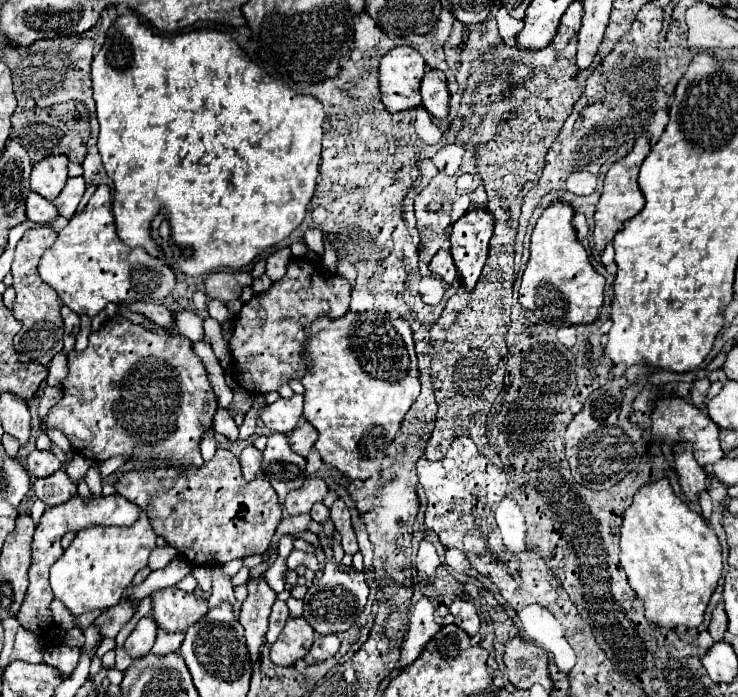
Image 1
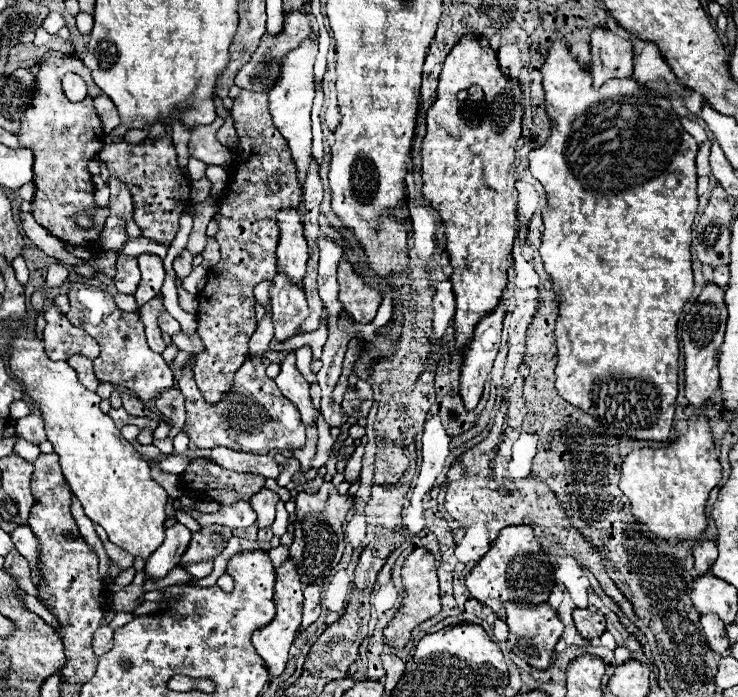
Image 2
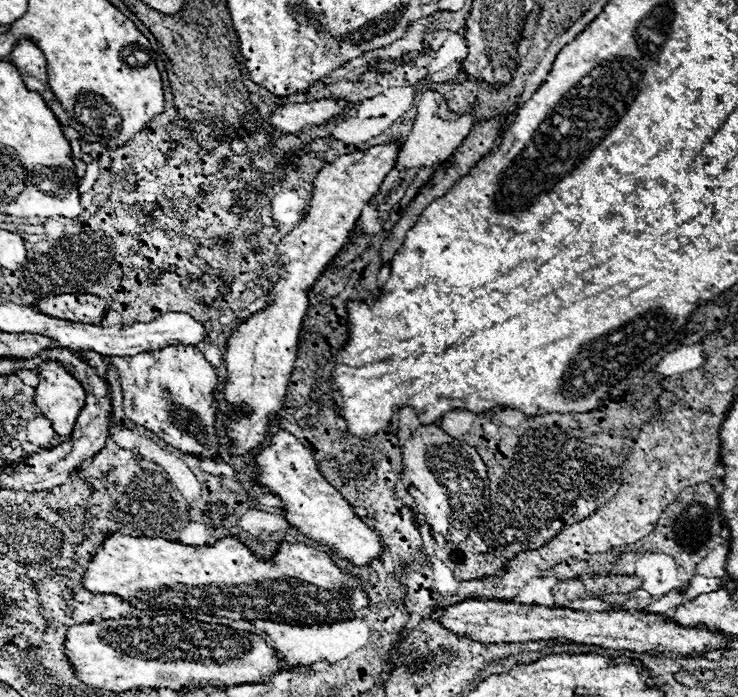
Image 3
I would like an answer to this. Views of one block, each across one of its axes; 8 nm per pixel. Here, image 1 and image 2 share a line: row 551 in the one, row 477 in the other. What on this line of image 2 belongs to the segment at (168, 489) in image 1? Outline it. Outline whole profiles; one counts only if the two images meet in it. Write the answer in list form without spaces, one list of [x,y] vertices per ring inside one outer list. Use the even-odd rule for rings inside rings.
[[[194,458],[178,478],[190,496],[212,500],[224,506],[250,500],[264,488],[266,482],[266,478],[260,474],[232,472],[208,458]]]

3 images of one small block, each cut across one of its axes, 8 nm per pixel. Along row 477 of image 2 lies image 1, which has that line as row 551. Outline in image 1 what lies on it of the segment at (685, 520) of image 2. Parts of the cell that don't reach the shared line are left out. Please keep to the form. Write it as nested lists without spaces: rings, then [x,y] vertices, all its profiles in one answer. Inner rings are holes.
[[[662,478],[636,492],[632,506],[624,512],[620,530],[620,564],[630,580],[632,590],[642,600],[648,620],[652,620],[652,624],[658,628],[698,628],[704,620],[706,606],[722,574],[722,548],[708,522],[690,510],[688,504],[674,494],[668,480]]]

